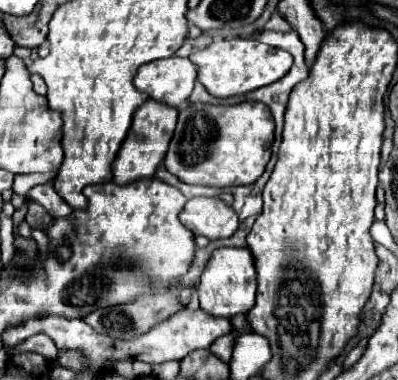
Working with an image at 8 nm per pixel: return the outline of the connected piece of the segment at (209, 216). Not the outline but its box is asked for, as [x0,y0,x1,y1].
[179,197,239,239]

